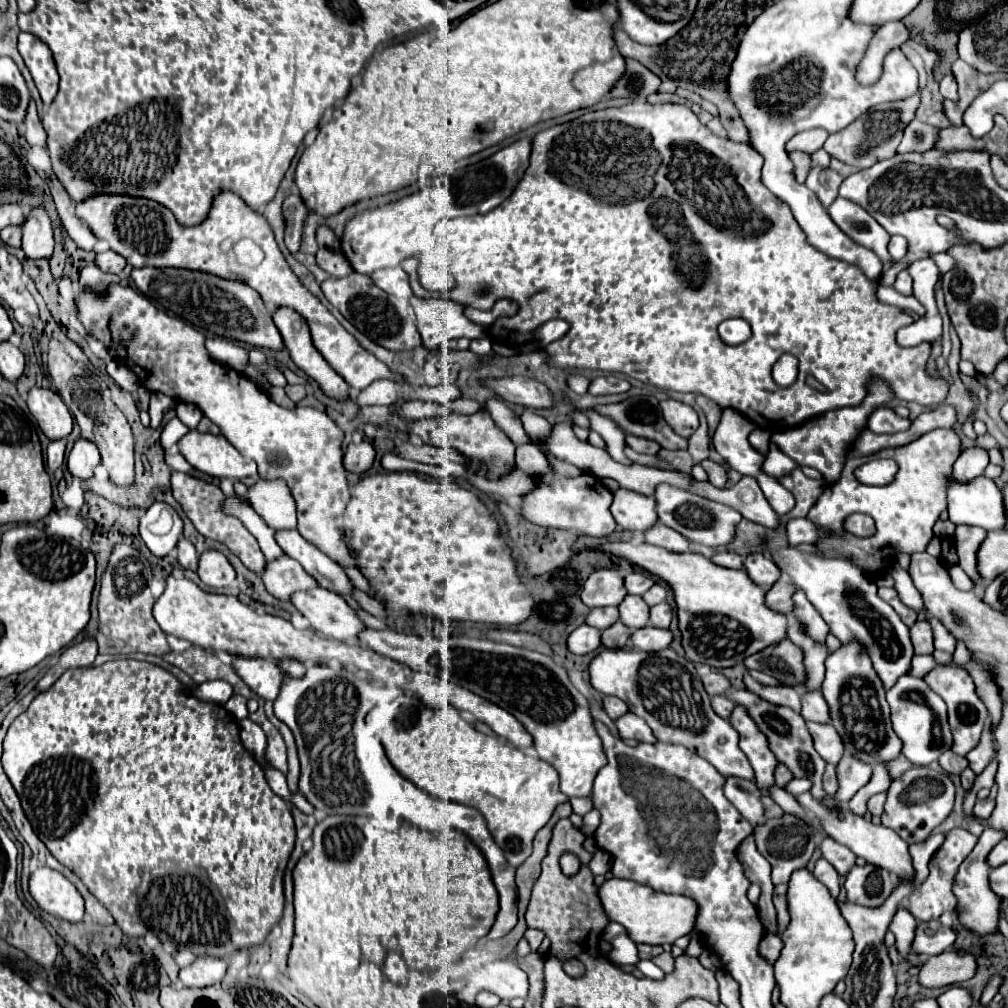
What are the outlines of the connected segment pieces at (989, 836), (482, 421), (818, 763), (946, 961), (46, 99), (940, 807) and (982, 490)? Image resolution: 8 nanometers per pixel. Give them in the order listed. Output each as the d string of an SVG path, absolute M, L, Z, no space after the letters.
M987 826L983 830L983 834L979 836L979 842L973 848L973 852L959 866L959 870L955 874L955 882L953 882L953 894L957 898L957 908L955 908L957 918L959 918L963 928L977 934L979 938L993 936L993 934L999 932L999 906L1001 906L1001 900L989 888L987 876L989 876L991 868L987 866L985 858L987 858L987 852L991 852L991 848L1001 840L1003 840L1003 832L995 832L993 828Z
M487 410L475 412L471 416L450 412L448 416L418 419L409 422L409 432L417 434L425 444L431 446L447 446L463 452L465 456L479 458L479 460L499 460L501 464L513 464L515 462L515 446L511 440L495 426Z
M737 690L733 694L729 694L729 698L735 702L735 704L743 704L747 706L747 710L751 712L751 718L757 722L757 726L761 728L761 732L765 732L767 740L769 740L769 748L771 752L777 756L777 760L781 764L785 764L791 774L795 778L809 778L813 782L813 788L811 788L811 794L813 798L817 800L827 800L827 792L823 790L823 772L825 772L825 766L827 762L823 762L823 758L815 752L813 748L813 740L811 740L811 734L807 732L807 726L805 726L805 720L801 714L793 712L791 708L785 708L785 706L775 706L767 700L761 700L757 698L755 694L751 694L749 690Z
M947 948L945 952L931 956L919 972L919 984L925 988L941 988L973 978L975 958L967 952Z
M21 32L19 34L19 54L23 56L35 80L35 86L41 94L43 104L49 106L57 94L57 82L59 82L51 50L43 42L39 42L37 36Z
M913 766L905 772L905 782L901 778L893 780L887 790L885 810L881 824L895 830L907 844L925 842L931 832L951 814L955 800L955 786L947 774L935 772L927 766Z
M947 476L947 512L953 524L971 524L981 526L985 530L1001 530L1003 528L1003 496L993 480L979 476L971 482L959 482L953 476Z

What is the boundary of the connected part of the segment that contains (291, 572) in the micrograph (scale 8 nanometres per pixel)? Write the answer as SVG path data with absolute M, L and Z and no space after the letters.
M281 556L267 564L263 582L269 594L285 602L289 602L295 592L311 590L317 586L317 582L303 570L303 566L299 566L297 560L291 560L289 556Z

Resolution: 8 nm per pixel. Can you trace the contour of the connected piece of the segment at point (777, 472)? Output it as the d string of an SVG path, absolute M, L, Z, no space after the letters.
M773 444L769 446L769 454L765 458L765 464L763 464L763 470L769 474L769 476L775 476L775 478L781 478L785 474L789 474L791 470L799 468L789 456L785 456L783 452L779 452Z

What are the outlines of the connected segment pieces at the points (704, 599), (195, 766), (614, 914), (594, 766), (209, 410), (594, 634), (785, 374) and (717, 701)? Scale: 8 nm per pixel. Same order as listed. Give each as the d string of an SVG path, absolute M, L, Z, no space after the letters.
M605 542L591 550L627 560L671 586L677 602L681 644L691 662L703 662L713 668L731 668L785 638L787 618L763 604L767 588L759 588L759 584L751 582L745 570L723 568L701 554L667 552L651 544L633 546L629 542Z
M111 660L103 666L67 670L47 692L39 692L29 708L9 726L3 742L3 768L21 800L25 816L35 824L35 834L111 912L123 934L137 938L155 932L161 938L167 936L175 946L189 948L197 956L221 958L239 948L263 944L271 928L281 920L283 872L293 852L296 828L291 806L269 788L263 770L245 752L233 716L223 706L203 704L189 692L183 692L183 688L185 684L165 668L139 660Z
M609 878L601 884L599 888L599 898L603 904L603 910L607 914L607 918L611 922L619 922L629 938L637 944L673 944L677 938L691 934L691 924L695 924L695 900L685 898L685 896L675 896L675 894L663 894L663 892L655 892L653 888L645 886L645 884L637 884L637 882L629 882L629 880L621 880L621 878Z
M463 634L451 636L449 648L453 654L451 680L505 708L525 726L525 730L533 736L535 752L557 770L561 778L561 792L567 798L591 796L593 780L599 768L607 764L607 758L595 732L589 704L571 684L567 670L549 656L493 640L467 638Z
M121 284L111 286L107 294L97 294L97 292L85 292L79 294L77 298L77 312L79 312L79 322L83 330L93 336L99 344L109 348L109 352L129 366L139 382L149 390L149 392L163 392L175 400L183 402L193 402L199 406L199 410L215 422L223 436L245 456L257 462L259 466L259 478L263 480L285 480L285 484L291 490L291 496L297 506L297 518L299 518L299 534L315 544L323 554L327 554L333 562L337 562L343 568L361 568L367 560L357 550L351 550L347 544L347 504L351 502L349 486L347 486L347 472L343 468L343 438L345 432L325 414L309 406L295 406L293 410L277 406L267 392L255 388L243 374L225 368L217 364L205 350L203 342L205 336L197 332L193 326L187 322L169 316L167 312L159 310L147 296L143 296L139 290L123 288Z
M583 624L575 632L571 632L571 636L567 640L567 648L569 648L569 652L583 656L583 654L589 654L599 648L599 644L601 644L599 638L601 638L601 632L597 628Z
M783 354L777 364L773 366L773 380L781 388L789 388L797 380L797 360L795 356Z
M713 696L711 698L711 706L713 706L715 714L721 716L721 718L727 718L731 714L731 710L735 708L735 704L729 698L725 698L725 696Z

